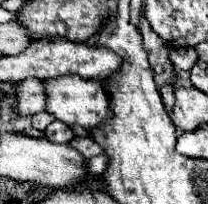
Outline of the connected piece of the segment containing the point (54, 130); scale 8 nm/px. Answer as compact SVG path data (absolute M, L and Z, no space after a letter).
M53 121L43 133L45 133L45 139L53 141L53 143L69 143L73 139L69 125L65 125L61 121Z

